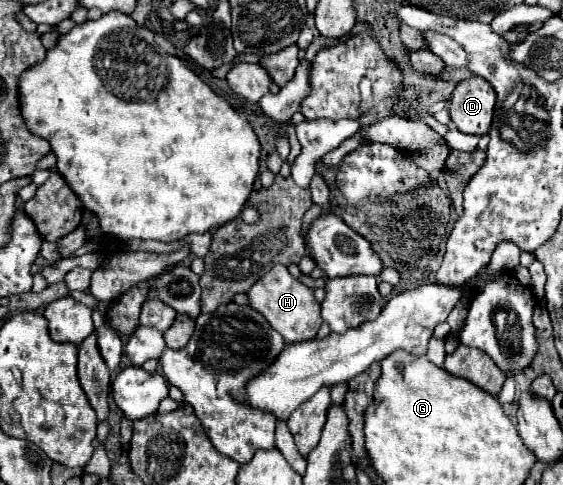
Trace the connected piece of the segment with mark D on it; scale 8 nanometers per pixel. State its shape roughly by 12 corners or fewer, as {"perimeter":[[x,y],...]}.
{"perimeter":[[483,77],[451,95],[453,125],[485,135],[497,95]]}

